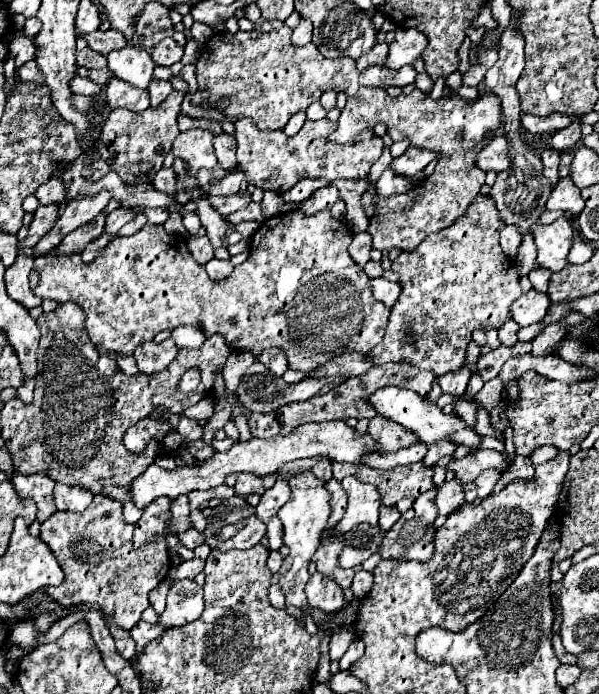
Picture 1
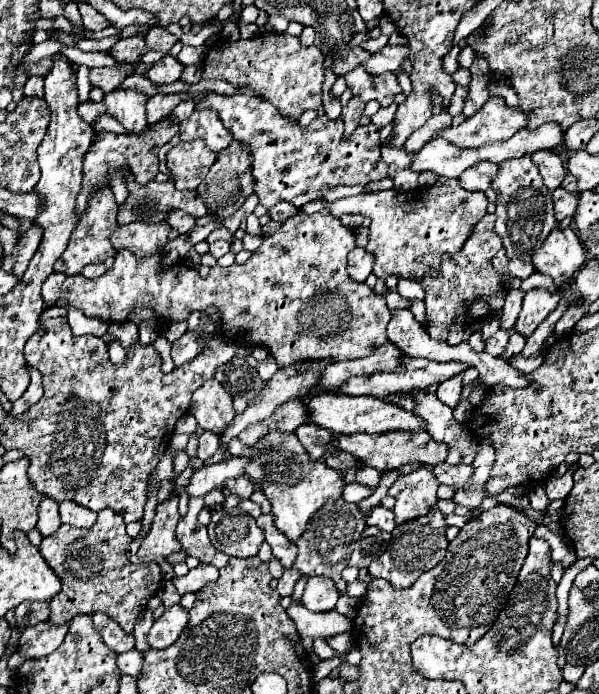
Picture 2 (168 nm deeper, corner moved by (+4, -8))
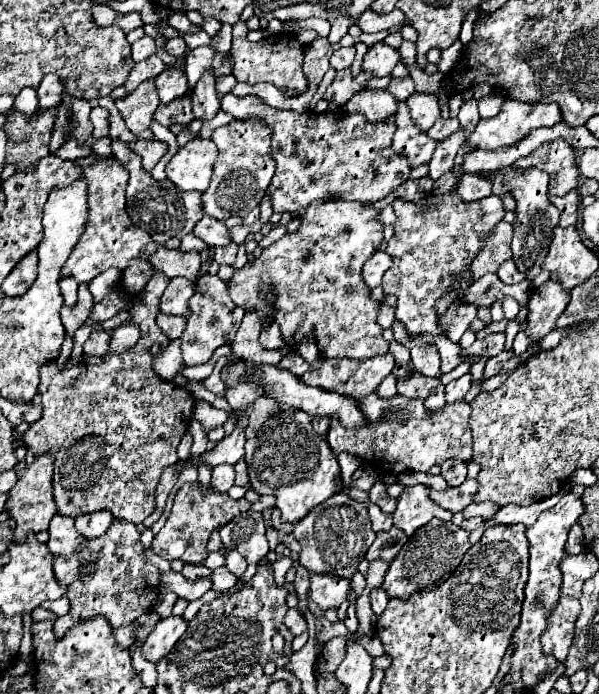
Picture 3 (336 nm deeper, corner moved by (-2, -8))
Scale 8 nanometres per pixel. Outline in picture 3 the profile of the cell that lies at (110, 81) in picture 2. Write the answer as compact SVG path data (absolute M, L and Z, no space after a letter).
M157 55L147 57L145 61L135 63L133 73L129 75L129 81L125 83L125 87L133 91L133 89L137 89L143 81L147 81L147 79L155 79L163 69L165 69L165 63L163 63Z

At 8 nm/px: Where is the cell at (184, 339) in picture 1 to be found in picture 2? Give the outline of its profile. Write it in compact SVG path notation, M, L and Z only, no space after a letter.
M185 321L167 325L167 327L165 327L165 337L167 337L167 341L169 341L169 343L175 343L175 341L185 333L185 329L187 329L187 323L185 323Z

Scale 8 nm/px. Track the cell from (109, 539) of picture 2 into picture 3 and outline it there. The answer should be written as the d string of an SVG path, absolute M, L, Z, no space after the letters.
M117 519L109 527L109 533L105 533L97 539L87 539L85 549L77 557L55 557L55 577L57 577L59 585L63 585L67 589L67 597L71 601L69 613L55 621L53 629L55 629L57 639L65 637L67 629L71 629L73 625L77 625L89 617L97 617L97 615L105 617L111 623L111 627L125 627L125 625L133 623L139 615L153 609L153 603L159 597L159 581L161 581L159 569L145 559L143 543L139 541L137 527L129 521L117 521Z

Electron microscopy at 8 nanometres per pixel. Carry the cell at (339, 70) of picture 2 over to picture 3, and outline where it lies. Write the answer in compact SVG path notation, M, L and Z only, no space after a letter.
M341 47L331 55L331 67L333 69L347 69L351 67L355 57L355 47Z

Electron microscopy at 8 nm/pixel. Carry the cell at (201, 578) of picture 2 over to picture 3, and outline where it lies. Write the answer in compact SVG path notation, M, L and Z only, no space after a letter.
M227 567L215 569L209 579L213 581L213 589L215 589L215 591L227 591L229 587L233 587L233 585L239 581L239 577L233 575Z

